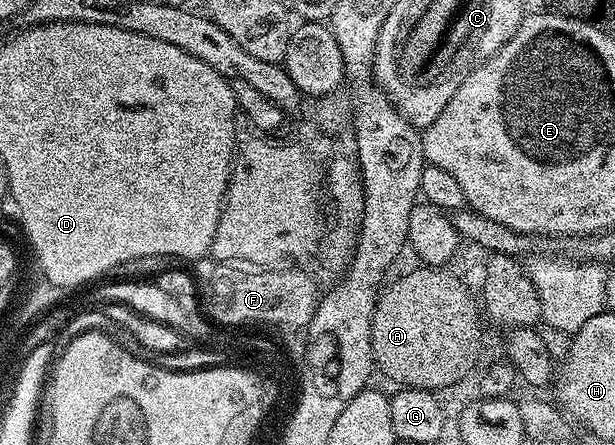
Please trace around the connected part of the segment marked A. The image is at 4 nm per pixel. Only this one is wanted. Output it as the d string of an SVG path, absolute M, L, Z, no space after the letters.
M437 266L418 269L409 271L380 293L371 325L371 352L378 369L380 366L384 376L396 382L396 387L443 392L446 386L457 385L479 358L483 346L483 330L479 327L481 310L476 295L450 269Z

